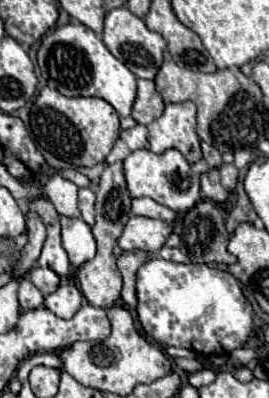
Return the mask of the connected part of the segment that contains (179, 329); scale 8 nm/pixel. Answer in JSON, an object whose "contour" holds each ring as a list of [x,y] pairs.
{"contour":[[[150,258],[138,268],[136,274],[136,296],[138,296],[138,320],[144,332],[160,346],[188,348],[196,354],[208,356],[216,352],[230,352],[244,346],[252,332],[252,304],[242,294],[238,280],[230,272],[208,268],[206,264],[178,264],[164,258]]]}

